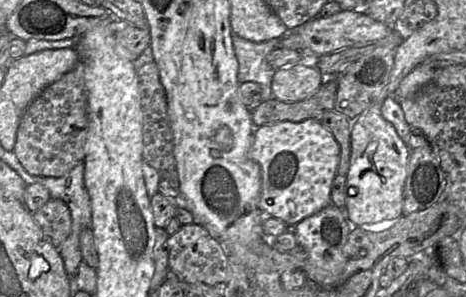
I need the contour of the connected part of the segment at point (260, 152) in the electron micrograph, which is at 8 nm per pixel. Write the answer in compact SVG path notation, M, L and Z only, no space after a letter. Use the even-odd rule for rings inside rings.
M315 119L300 122L280 121L255 127L250 157L260 170L261 211L281 219L289 227L295 227L303 219L331 205L331 188L340 162L340 146L333 134L320 121Z

